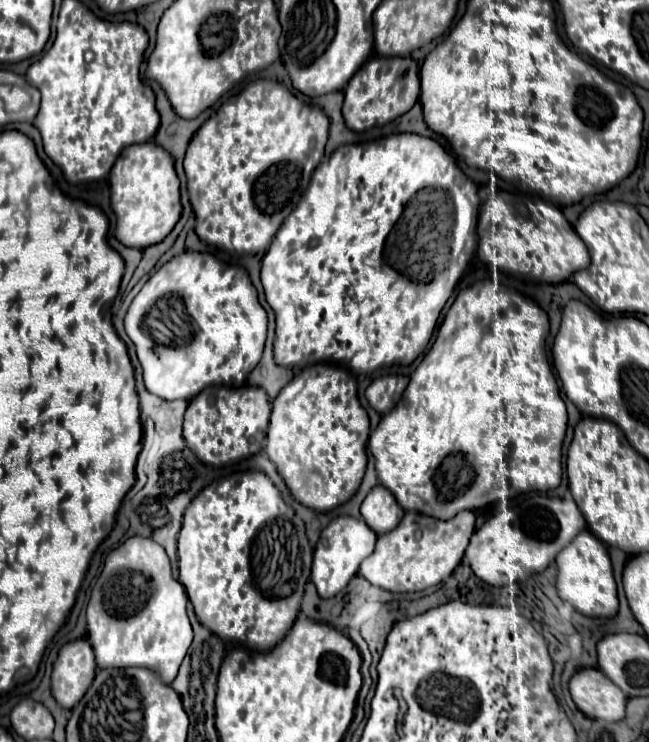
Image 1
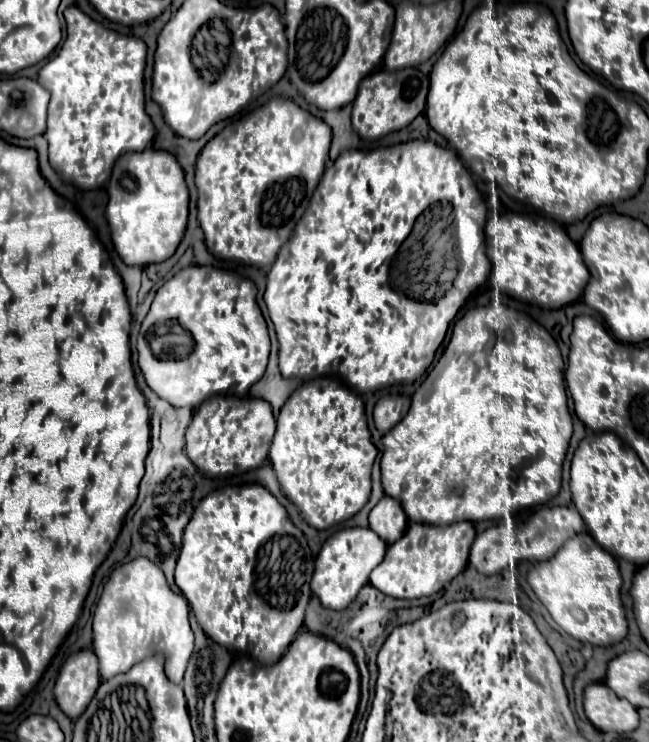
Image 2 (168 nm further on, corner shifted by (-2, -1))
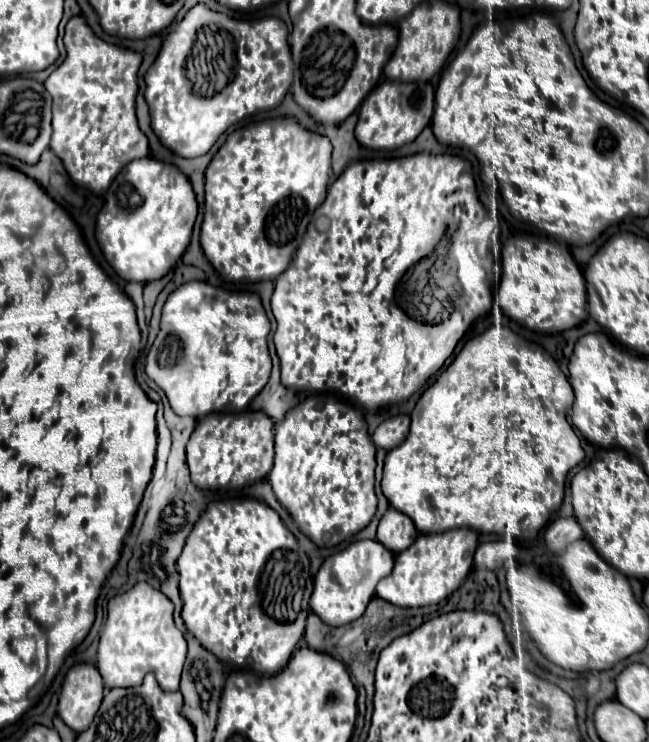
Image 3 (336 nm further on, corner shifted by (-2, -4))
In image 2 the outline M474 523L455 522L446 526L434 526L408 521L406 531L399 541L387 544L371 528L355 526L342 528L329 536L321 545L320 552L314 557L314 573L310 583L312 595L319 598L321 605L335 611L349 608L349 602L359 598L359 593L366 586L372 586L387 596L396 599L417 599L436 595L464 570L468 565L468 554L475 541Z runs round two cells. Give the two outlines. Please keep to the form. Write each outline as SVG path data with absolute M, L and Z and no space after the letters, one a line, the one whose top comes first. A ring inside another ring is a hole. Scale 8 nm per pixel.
M408 521L403 537L388 545L386 557L371 570L369 586L396 599L436 595L467 567L468 554L477 535L475 530L474 523L468 521L446 526Z
M355 526L342 528L329 536L314 557L314 573L310 583L312 595L319 598L321 605L335 611L349 608L349 602L359 598L359 593L369 586L369 575L384 557L388 544L371 528Z

